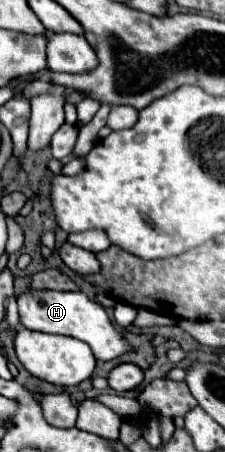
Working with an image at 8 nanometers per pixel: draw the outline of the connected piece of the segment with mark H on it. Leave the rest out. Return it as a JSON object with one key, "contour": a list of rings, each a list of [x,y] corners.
{"contour":[[[50,289],[24,291],[18,297],[18,313],[20,313],[20,323],[30,331],[68,335],[68,337],[88,343],[98,361],[112,361],[112,359],[132,351],[132,345],[112,325],[104,307],[96,301],[90,301],[80,291],[50,291]]]}

